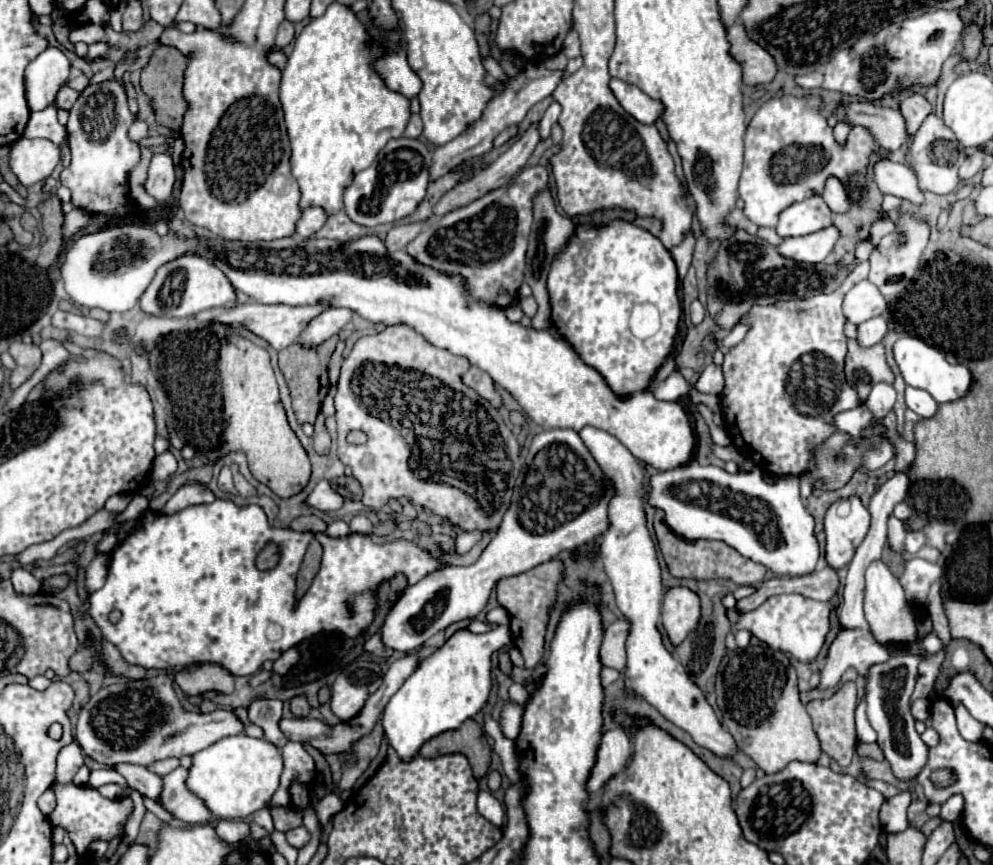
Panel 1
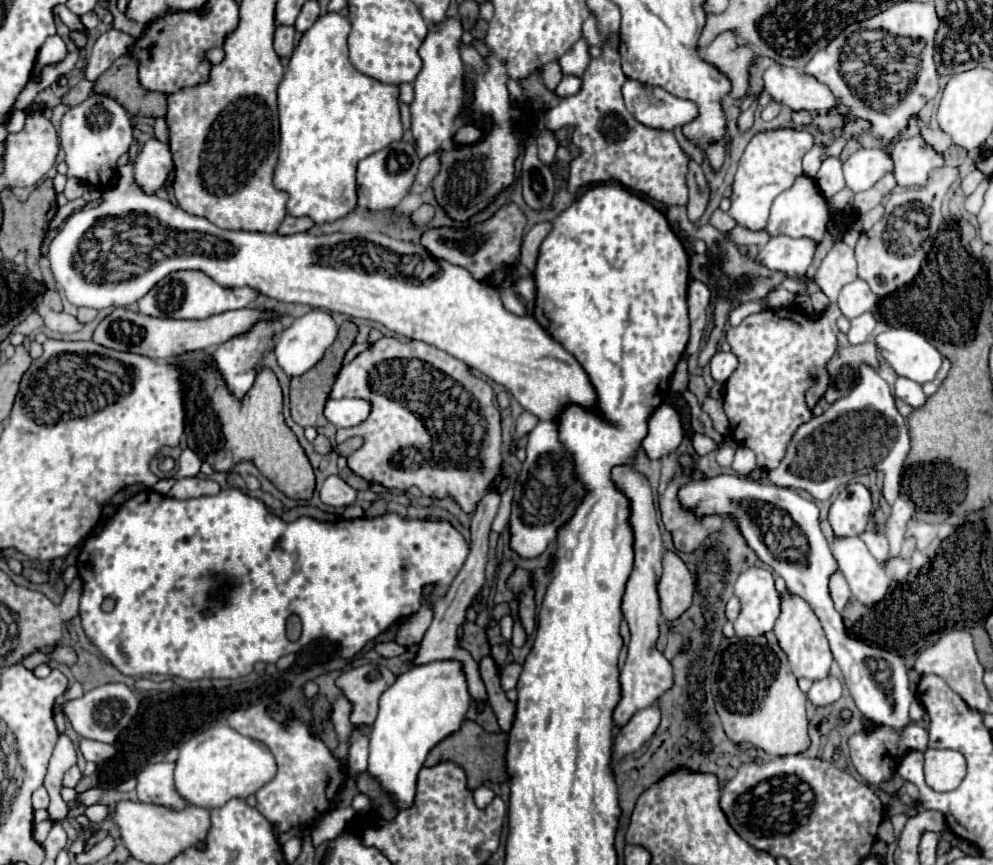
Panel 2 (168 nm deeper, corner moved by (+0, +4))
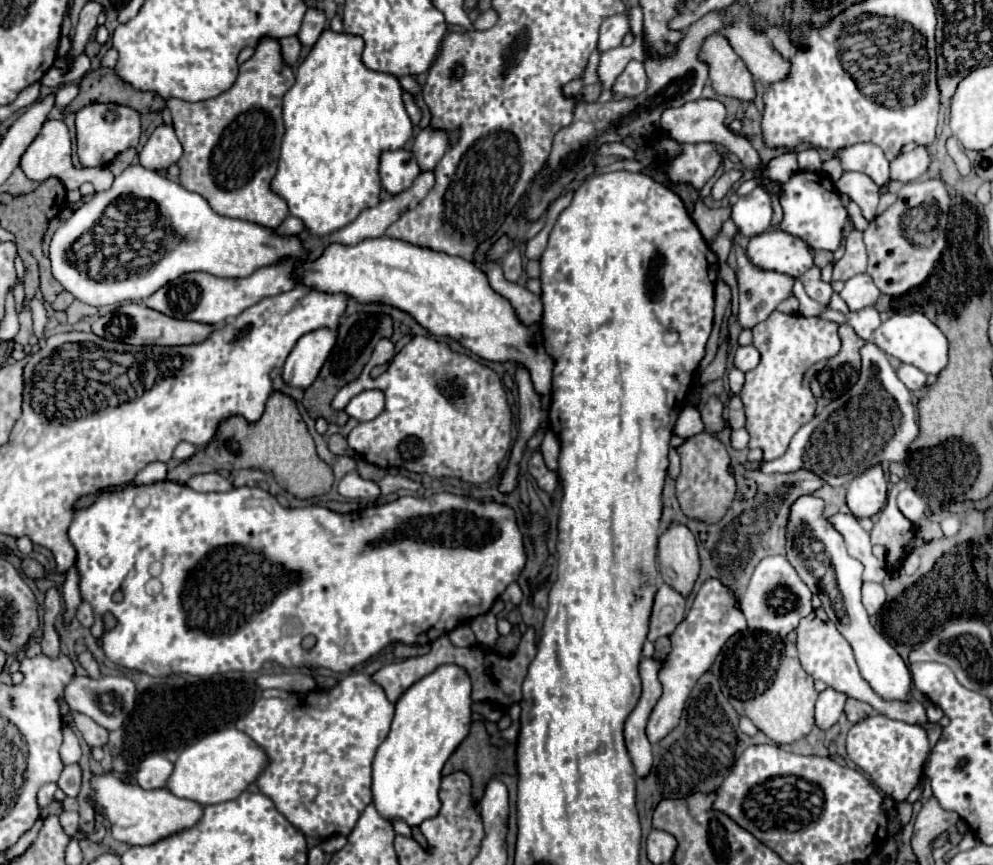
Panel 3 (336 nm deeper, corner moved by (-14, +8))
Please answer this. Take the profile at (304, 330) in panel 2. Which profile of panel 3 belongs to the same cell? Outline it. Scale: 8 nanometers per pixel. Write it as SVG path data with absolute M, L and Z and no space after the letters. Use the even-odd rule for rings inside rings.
M313 330L311 334L299 338L299 342L285 360L281 372L283 382L303 390L309 388L315 382L333 346L335 346L335 334L331 334L331 330Z

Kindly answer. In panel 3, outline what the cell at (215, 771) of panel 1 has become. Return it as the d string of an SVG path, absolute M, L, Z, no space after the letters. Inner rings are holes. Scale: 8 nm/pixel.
M229 725L215 734L207 734L207 738L201 738L179 754L167 780L167 790L179 798L199 802L201 806L221 804L237 798L251 782L255 782L259 770L263 770L263 762L267 762L267 758L263 758L263 750L259 750L247 734L239 734L239 730Z

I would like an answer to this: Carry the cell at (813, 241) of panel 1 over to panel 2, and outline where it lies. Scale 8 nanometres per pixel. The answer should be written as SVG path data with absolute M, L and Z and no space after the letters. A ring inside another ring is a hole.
M775 236L759 250L757 258L771 270L781 270L787 276L801 276L807 272L815 250L817 240L813 238Z

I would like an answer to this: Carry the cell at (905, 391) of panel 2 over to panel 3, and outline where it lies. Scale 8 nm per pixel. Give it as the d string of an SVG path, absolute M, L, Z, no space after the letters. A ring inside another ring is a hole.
M901 364L899 368L897 368L897 376L901 378L901 382L909 388L909 390L919 390L919 388L923 388L925 384L927 384L927 376L919 370L919 368L915 368L915 366L911 366L911 364Z

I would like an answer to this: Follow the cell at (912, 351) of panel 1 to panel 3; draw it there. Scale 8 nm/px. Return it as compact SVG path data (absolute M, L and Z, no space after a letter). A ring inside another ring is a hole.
M909 312L909 314L893 314L889 316L873 334L871 338L885 354L899 358L905 364L913 364L925 374L939 374L947 366L947 338L943 332L923 314L923 312Z

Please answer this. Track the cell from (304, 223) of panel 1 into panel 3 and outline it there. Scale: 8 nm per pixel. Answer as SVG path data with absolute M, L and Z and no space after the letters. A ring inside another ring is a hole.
M287 216L273 232L277 236L295 236L301 230L303 230L303 222L299 222L299 218L295 218L295 216Z

